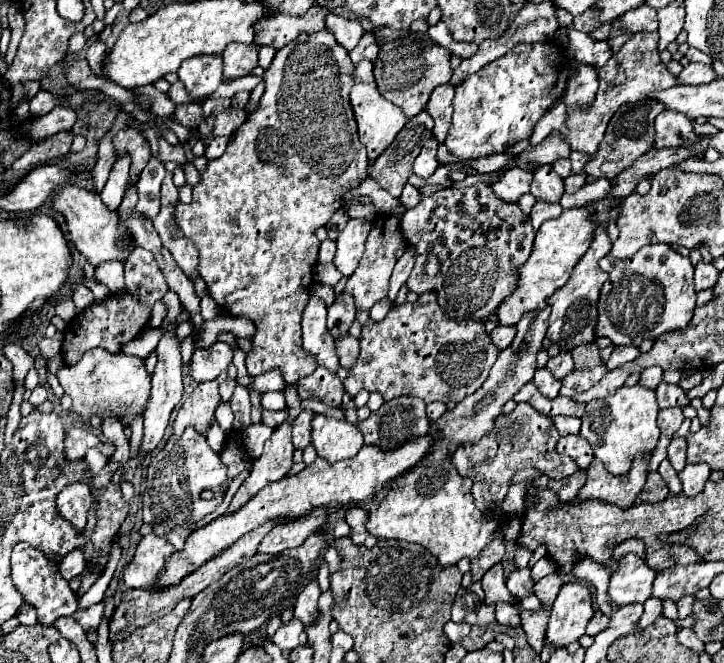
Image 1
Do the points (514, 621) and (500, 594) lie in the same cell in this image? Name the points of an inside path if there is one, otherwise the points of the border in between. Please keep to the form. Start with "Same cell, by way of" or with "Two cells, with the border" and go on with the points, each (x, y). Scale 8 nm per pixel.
Two cells, with the border (496, 605), (497, 603), (502, 602), (511, 604), (512, 606), (514, 606), (514, 608), (518, 610), (518, 614), (520, 614)

